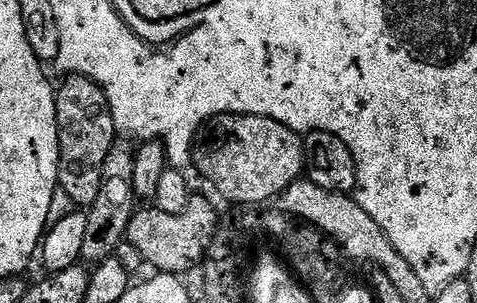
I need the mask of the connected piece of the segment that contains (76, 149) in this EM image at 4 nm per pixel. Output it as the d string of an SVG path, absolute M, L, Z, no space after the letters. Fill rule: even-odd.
M74 73L68 74L55 93L57 129L59 130L59 187L75 202L79 209L90 209L101 193L101 177L108 166L107 153L103 147L110 135L116 134L111 106L105 93L88 79ZM85 103L83 109L69 109Z

